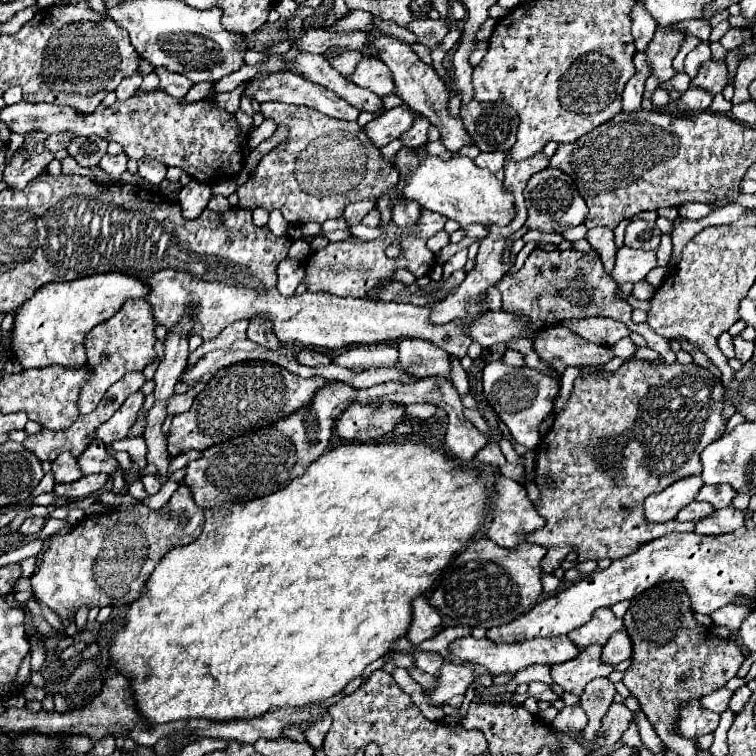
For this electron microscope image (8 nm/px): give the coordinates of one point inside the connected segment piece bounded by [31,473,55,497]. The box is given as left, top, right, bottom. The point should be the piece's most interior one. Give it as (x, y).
(46, 486)

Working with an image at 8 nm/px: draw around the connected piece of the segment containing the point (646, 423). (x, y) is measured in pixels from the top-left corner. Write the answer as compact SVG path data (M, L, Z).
M635 359L627 361L609 377L597 377L593 373L589 377L579 377L565 409L555 417L553 427L535 447L535 483L539 487L535 509L545 517L545 527L525 535L525 541L547 549L541 559L541 569L553 573L571 551L577 553L577 561L619 559L639 545L671 531L694 531L694 522L682 523L677 519L647 523L643 517L643 499L683 477L699 475L701 451L709 443L721 439L723 431L723 383L695 363L665 365Z

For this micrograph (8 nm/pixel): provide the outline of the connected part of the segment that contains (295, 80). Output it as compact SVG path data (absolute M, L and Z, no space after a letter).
M277 71L277 73L259 73L255 75L251 81L245 83L245 89L243 93L245 97L249 97L251 101L257 101L257 103L267 103L267 101L281 101L281 103L291 103L291 105L307 105L307 107L313 107L325 115L331 115L335 119L345 119L345 121L357 121L357 115L359 111L345 103L345 99L341 99L339 95L335 95L333 91L327 91L325 87L317 85L317 83L311 83L307 79L301 79L297 73L293 71Z

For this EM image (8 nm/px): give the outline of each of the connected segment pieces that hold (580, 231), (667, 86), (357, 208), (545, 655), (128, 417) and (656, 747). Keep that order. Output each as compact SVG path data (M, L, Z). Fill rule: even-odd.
M580 224L577 227L564 230L561 234L565 240L577 241L583 239L587 233L588 229L584 224Z
M682 72L676 74L670 80L661 83L659 87L667 92L670 90L684 92L690 88L690 82L690 77L686 73Z
M373 201L351 203L351 205L349 205L349 207L345 207L345 211L343 211L343 219L347 221L347 225L349 225L349 227L359 225L359 223L361 223L361 219L365 217L365 213L369 213L373 207L375 207L375 203L373 203Z
M567 635L561 637L535 637L535 639L525 639L519 643L495 643L491 639L475 639L475 637L461 637L455 639L449 645L449 651L469 663L479 663L485 665L493 675L501 675L501 673L517 673L519 669L527 667L527 665L535 665L535 663L543 663L543 665L553 665L553 663L563 663L569 661L573 657L577 657L581 653L581 649L577 645L573 645Z
M133 393L133 395L129 395L129 397L125 399L125 403L115 411L115 415L113 415L109 421L105 421L103 425L97 427L95 437L101 439L105 445L111 445L113 441L123 439L123 437L129 433L129 429L133 427L135 417L137 417L137 411L139 411L141 405L143 405L143 399L145 399L143 393Z
M627 697L627 703L625 703L625 705L627 705L636 716L638 732L644 747L650 750L653 754L663 752L664 744L659 739L643 711L639 709L639 703L635 701L635 697Z

